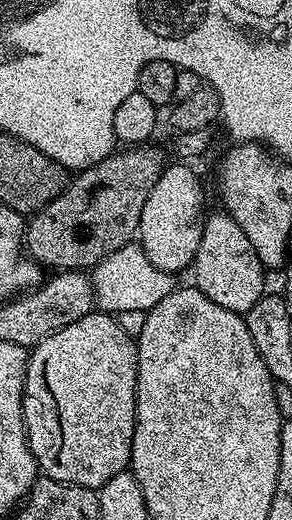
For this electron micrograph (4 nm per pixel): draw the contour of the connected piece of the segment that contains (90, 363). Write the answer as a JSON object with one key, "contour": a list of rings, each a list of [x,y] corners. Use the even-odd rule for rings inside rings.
{"contour":[[[94,311],[83,319],[63,327],[32,346],[27,375],[25,376],[25,394],[23,395],[23,415],[25,416],[25,434],[29,437],[29,446],[37,461],[37,468],[42,474],[55,479],[62,485],[78,485],[94,491],[100,491],[107,479],[115,479],[115,475],[126,472],[133,459],[133,436],[135,435],[135,415],[137,414],[137,342],[134,334],[123,331],[119,327],[116,316],[105,312]]]}

